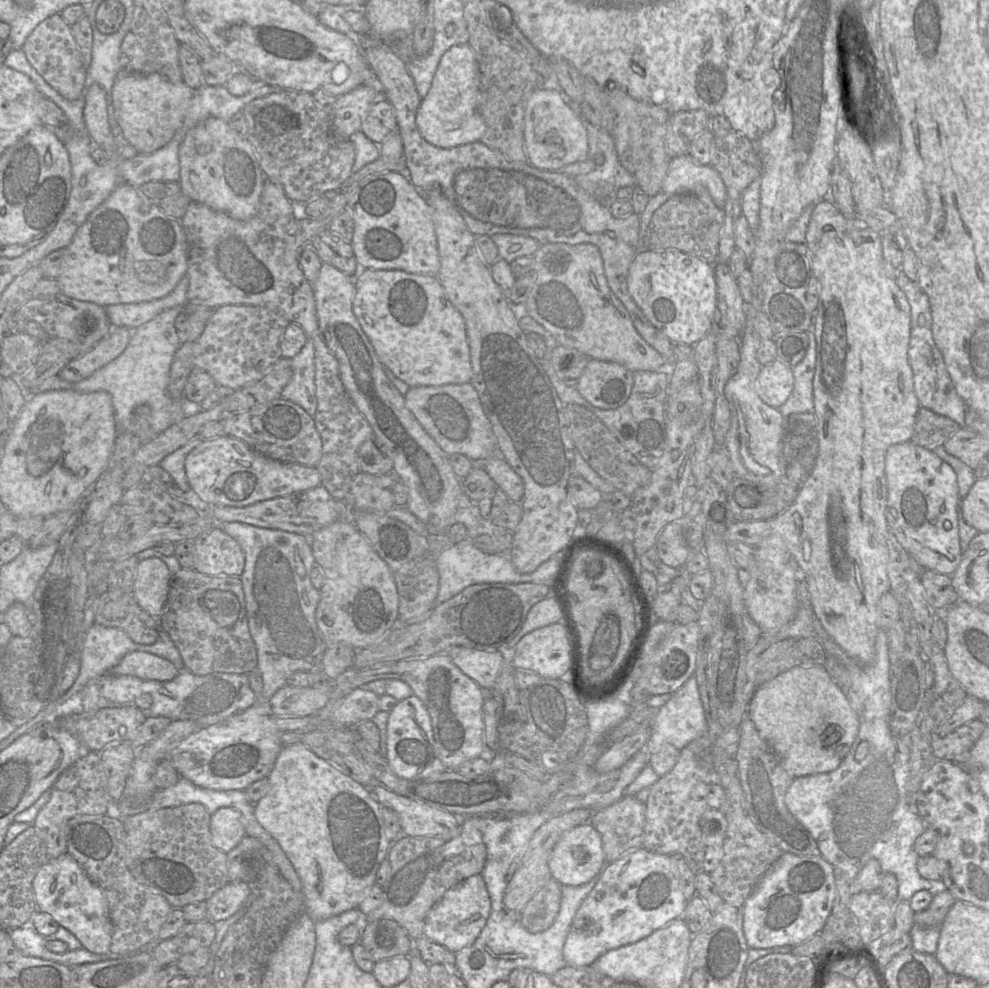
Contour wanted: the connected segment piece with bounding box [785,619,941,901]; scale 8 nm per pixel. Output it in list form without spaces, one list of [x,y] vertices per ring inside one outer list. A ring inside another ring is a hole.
[[[819,619],[814,620],[814,638],[824,646],[827,655],[835,657],[847,670],[850,689],[846,697],[858,716],[859,730],[849,752],[832,772],[794,778],[785,795],[789,811],[808,829],[815,839],[821,856],[835,869],[840,869],[849,883],[870,859],[876,859],[883,873],[895,875],[898,897],[910,901],[919,891],[935,893],[938,882],[922,878],[917,871],[919,855],[914,850],[916,839],[928,828],[920,816],[909,807],[907,784],[910,778],[910,737],[897,737],[890,728],[890,657],[886,630],[879,630],[873,660],[863,665],[849,657],[824,629]]]

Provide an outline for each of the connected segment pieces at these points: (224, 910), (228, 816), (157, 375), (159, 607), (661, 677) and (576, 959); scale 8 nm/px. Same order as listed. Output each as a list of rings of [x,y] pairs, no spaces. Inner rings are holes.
[[[246,881],[228,882],[206,900],[207,920],[212,923],[225,920],[243,908],[253,891]]]
[[[220,808],[210,819],[211,842],[218,850],[228,853],[246,836],[241,814],[233,808]]]
[[[183,307],[164,310],[133,330],[128,346],[121,355],[95,371],[90,377],[71,383],[56,375],[45,380],[36,392],[67,389],[83,393],[106,391],[111,396],[118,433],[132,433],[138,436],[142,443],[155,438],[186,417],[182,407],[185,399],[174,400],[167,392],[171,363],[181,345],[175,320],[182,312]],[[143,404],[150,407],[149,414],[136,415],[135,409]]]
[[[158,558],[138,562],[133,595],[138,605],[159,620],[169,592],[171,573]]]
[[[650,618],[620,684],[624,686],[627,680],[631,680],[649,696],[672,694],[695,673],[699,639],[698,622],[683,625]]]
[[[643,847],[628,852],[614,862],[607,863],[572,920],[563,947],[563,958],[566,966],[589,966],[607,951],[633,944],[670,921],[681,918],[688,900],[696,895],[695,875],[696,872],[692,870],[682,856],[659,854]]]

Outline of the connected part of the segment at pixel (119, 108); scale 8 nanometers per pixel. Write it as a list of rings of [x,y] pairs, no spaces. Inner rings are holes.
[[[120,70],[111,90],[117,122],[128,144],[138,153],[152,153],[166,145],[181,128],[194,90],[183,81],[173,82],[163,74]]]

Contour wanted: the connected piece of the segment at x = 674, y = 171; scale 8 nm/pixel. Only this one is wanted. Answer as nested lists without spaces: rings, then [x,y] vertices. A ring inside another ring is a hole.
[[[689,155],[671,159],[662,185],[662,192],[671,196],[706,189],[714,204],[724,209],[727,191],[718,172],[710,165],[701,165]]]

